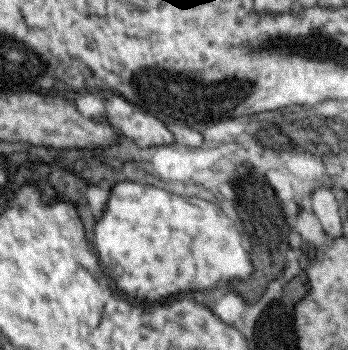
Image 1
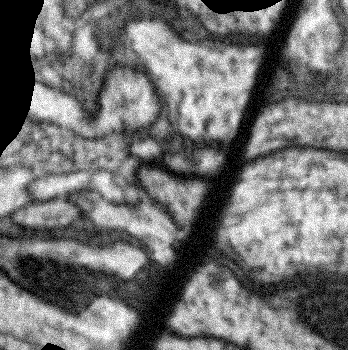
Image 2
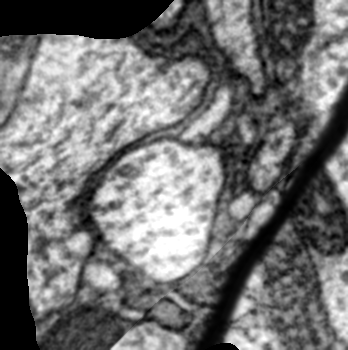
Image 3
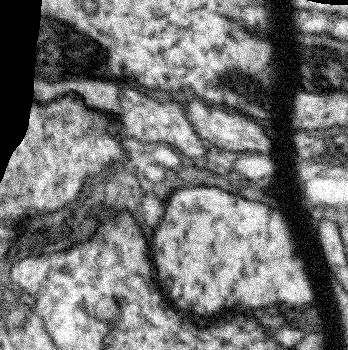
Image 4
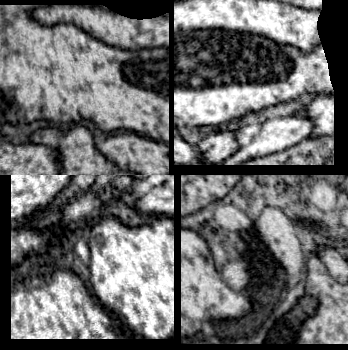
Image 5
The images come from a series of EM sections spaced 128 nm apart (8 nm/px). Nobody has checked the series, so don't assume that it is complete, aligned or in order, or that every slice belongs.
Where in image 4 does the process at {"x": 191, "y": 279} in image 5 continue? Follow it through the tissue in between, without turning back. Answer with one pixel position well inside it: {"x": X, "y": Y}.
{"x": 218, "y": 252}

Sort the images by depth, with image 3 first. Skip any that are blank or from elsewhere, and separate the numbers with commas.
3, 1, 4, 5, 2

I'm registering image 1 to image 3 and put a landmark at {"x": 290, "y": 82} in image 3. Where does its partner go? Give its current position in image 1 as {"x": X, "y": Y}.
{"x": 51, "y": 76}

